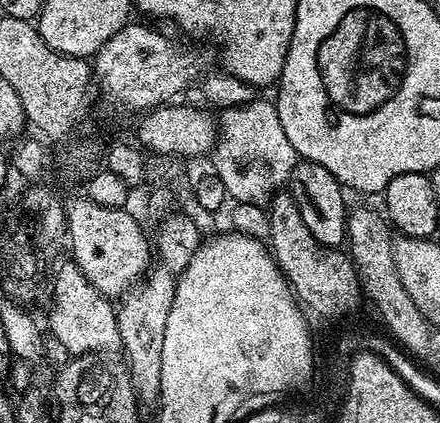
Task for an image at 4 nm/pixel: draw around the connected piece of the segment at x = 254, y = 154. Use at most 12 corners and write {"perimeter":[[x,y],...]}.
{"perimeter":[[276,105],[220,111],[212,169],[234,203],[268,203],[299,161]]}

